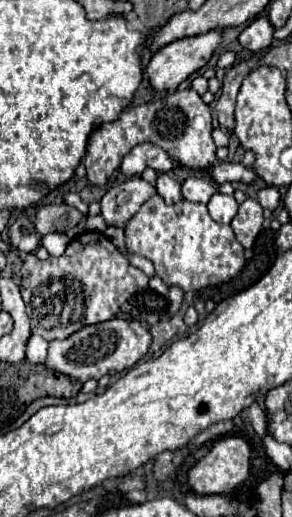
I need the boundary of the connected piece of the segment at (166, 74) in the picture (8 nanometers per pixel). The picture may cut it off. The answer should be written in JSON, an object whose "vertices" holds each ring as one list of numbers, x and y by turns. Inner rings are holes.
{"vertices":[[219,31,177,39,161,47,145,67,149,83,155,91,175,91,189,75,199,71,213,55,221,41]]}

